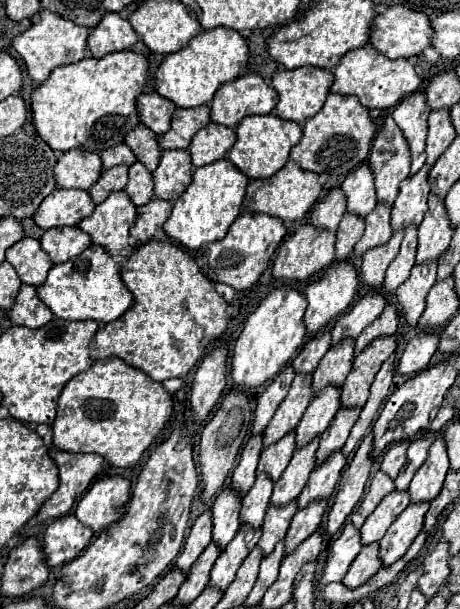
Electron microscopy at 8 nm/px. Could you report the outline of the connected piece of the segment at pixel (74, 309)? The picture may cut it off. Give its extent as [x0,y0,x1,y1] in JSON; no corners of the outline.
[38,244,134,322]

